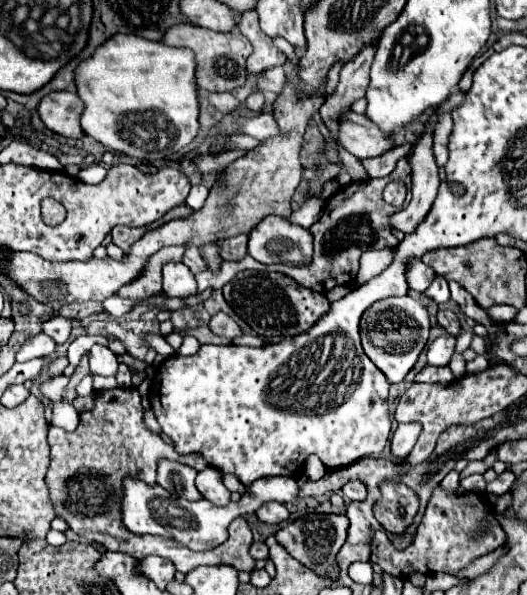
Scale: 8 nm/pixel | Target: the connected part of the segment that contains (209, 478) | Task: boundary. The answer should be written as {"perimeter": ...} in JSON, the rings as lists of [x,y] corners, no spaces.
{"perimeter":[[[203,469],[203,471],[199,471],[199,475],[197,475],[197,489],[199,489],[199,493],[207,499],[207,501],[211,501],[211,503],[215,503],[215,505],[227,505],[229,503],[229,489],[223,485],[223,481],[221,481],[221,475],[215,471],[215,469]]]}

